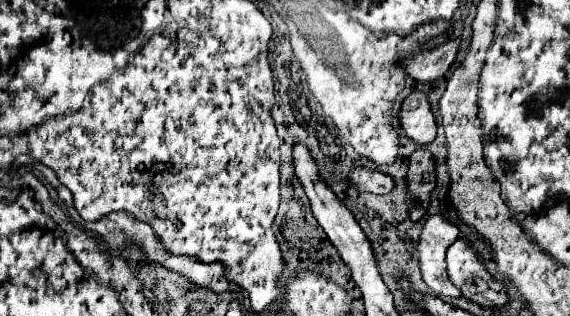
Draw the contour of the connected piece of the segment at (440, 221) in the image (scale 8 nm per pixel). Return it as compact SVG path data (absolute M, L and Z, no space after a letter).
M441 215L429 217L423 227L417 247L421 259L421 273L427 287L437 295L461 297L461 289L449 281L447 263L445 263L445 253L449 245L453 245L459 239L459 235L461 229L457 227L457 223Z

